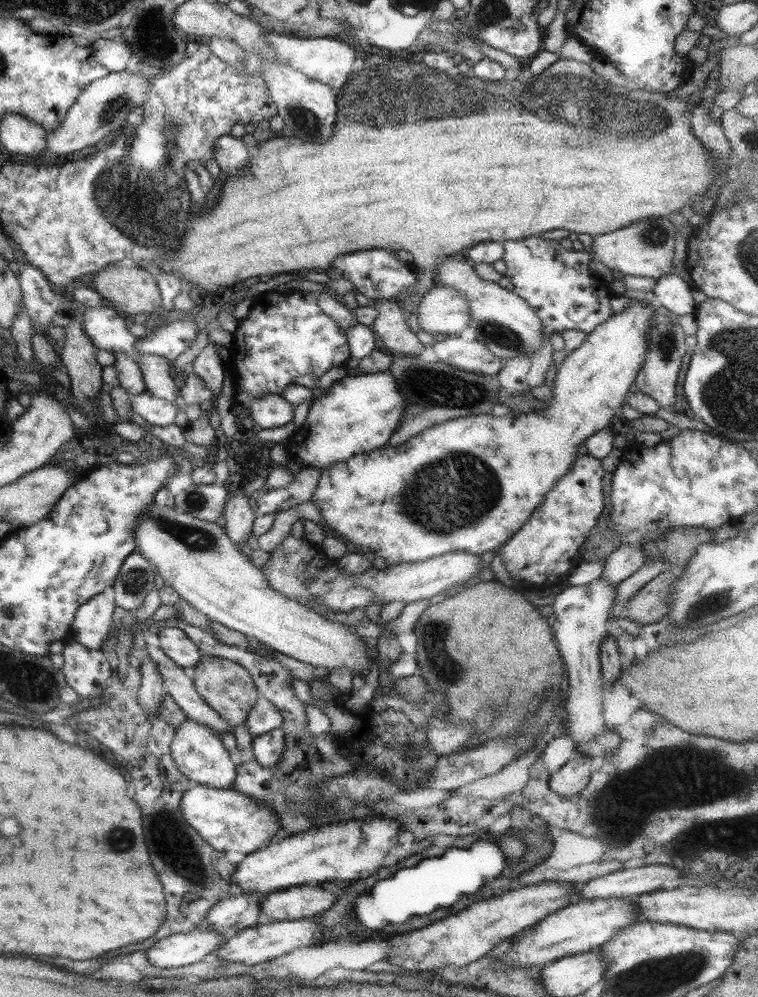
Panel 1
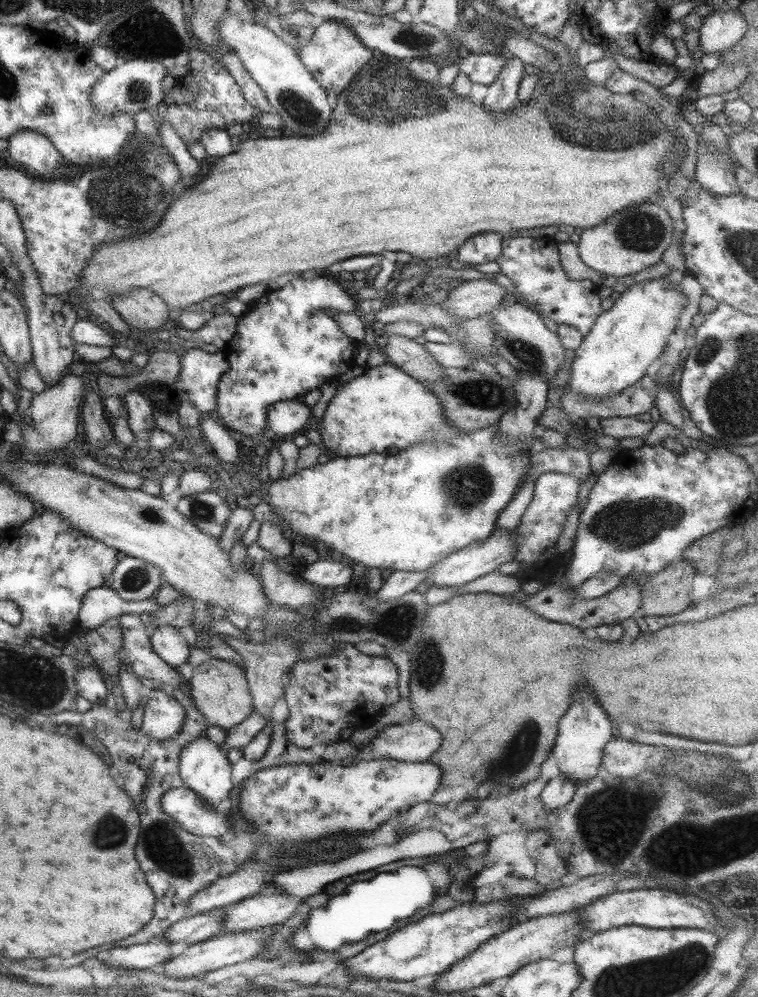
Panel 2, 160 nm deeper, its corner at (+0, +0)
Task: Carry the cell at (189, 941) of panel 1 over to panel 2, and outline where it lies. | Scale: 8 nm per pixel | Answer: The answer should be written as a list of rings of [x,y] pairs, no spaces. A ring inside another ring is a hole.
[[[157,936],[149,938],[143,944],[112,948],[102,963],[111,968],[151,970],[162,966],[169,957],[171,957],[170,944],[164,938]]]

